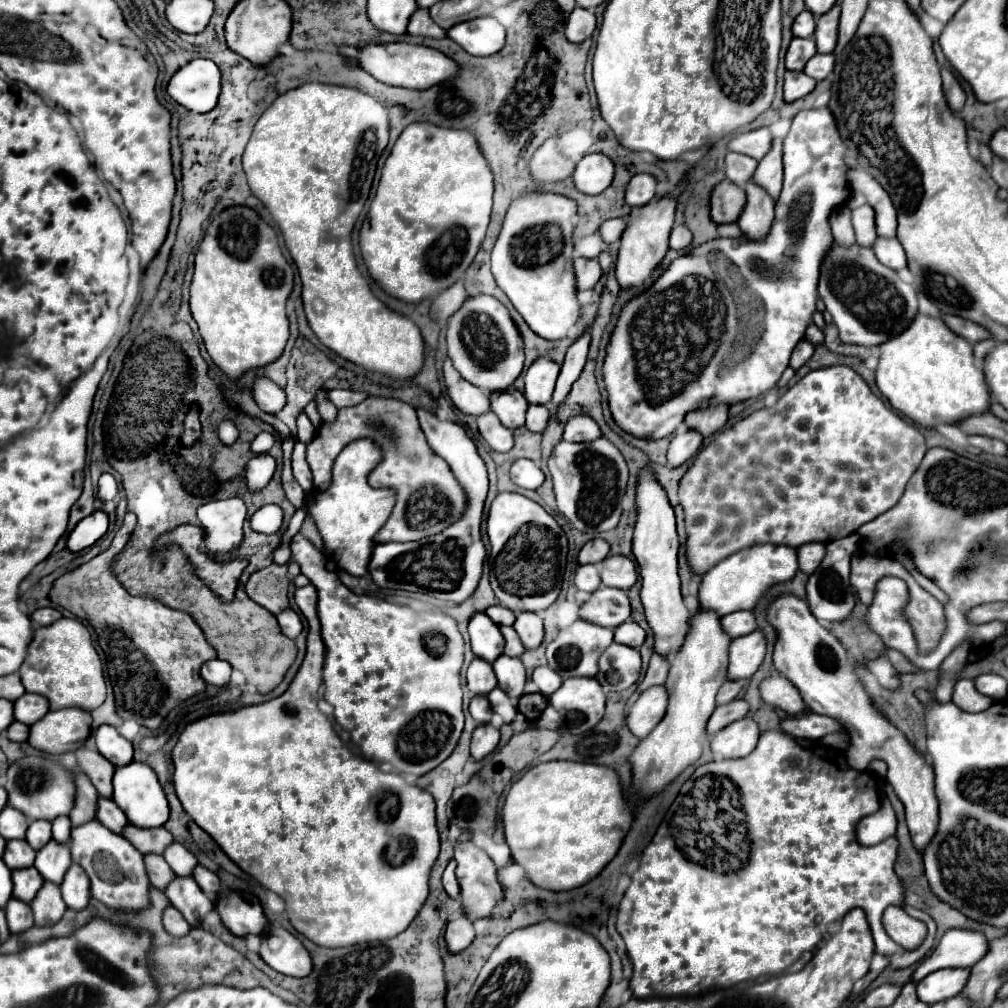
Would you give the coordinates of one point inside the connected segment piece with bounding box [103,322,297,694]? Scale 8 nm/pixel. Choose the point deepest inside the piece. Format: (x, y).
(162, 374)

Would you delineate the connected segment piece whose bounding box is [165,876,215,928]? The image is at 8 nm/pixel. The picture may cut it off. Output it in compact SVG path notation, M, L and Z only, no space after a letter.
M177 876L165 890L169 902L181 910L185 920L191 928L201 928L205 916L215 908L215 904L197 888L197 882L193 878L181 878Z

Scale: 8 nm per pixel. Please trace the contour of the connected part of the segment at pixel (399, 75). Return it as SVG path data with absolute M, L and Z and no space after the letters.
M407 42L365 46L361 50L361 56L355 58L355 62L361 64L365 70L369 70L379 82L385 82L389 86L403 86L411 90L425 90L431 88L433 84L441 84L457 76L457 66L443 52L427 46L413 46Z

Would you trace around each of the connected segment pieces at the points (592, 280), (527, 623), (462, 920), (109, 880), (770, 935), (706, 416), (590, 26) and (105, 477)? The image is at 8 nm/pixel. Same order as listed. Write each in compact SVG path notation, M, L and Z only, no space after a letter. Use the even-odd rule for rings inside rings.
M575 258L573 266L575 266L577 288L579 288L579 290L595 288L595 284L599 282L599 278L603 276L599 258Z
M533 612L517 614L513 628L519 634L525 650L533 650L533 648L541 646L545 632L543 632L543 620L537 614L533 614Z
M465 914L455 920L449 920L445 940L451 952L461 952L473 942L473 938L475 938L475 928L473 928L473 922Z
M99 820L81 824L71 830L71 856L91 880L91 896L111 910L139 912L149 906L149 878L145 872L143 854L133 848L123 836L109 832Z
M781 730L777 732L763 732L759 738L757 748L745 756L745 758L737 758L737 760L721 760L721 762L709 762L699 766L693 776L683 784L681 792L677 794L675 802L671 804L671 808L667 810L661 826L657 828L651 844L643 850L641 860L639 860L639 868L633 874L631 886L627 888L621 904L619 904L619 918L617 918L617 930L625 940L627 946L627 954L633 960L633 978L631 978L631 990L637 998L677 998L677 996L705 996L711 994L715 990L723 990L723 988L731 988L739 982L747 982L747 980L755 980L759 976L775 976L781 974L787 966L791 966L803 952L813 950L817 946L817 942L823 938L827 924L843 918L849 910L853 908L863 908L867 914L867 920L871 924L871 932L875 938L875 952L889 958L889 966L891 968L907 968L915 962L919 962L921 958L925 958L925 954L933 948L933 938L935 938L935 920L917 908L907 908L903 902L903 886L893 870L895 858L897 858L897 838L887 838L879 844L875 844L873 848L857 848L857 836L855 836L855 828L857 822L869 814L875 814L879 810L879 792L877 792L877 784L875 784L875 776L871 772L857 772L853 768L845 768L849 766L845 760L845 754L835 750L835 748L827 748L827 746L813 746L813 748L803 748L799 746L793 738L785 736ZM897 904L897 906L905 906L907 914L923 920L929 928L929 934L925 938L925 942L917 948L917 950L903 950L897 942L891 940L891 936L885 932L881 916L885 912L887 906Z
M717 404L717 406L707 406L707 408L699 408L693 410L685 416L685 422L689 428L699 430L705 438L713 436L717 430L721 430L727 422L727 404Z
M575 8L567 20L567 28L565 28L565 36L569 42L579 44L587 38L591 38L593 30L595 30L595 14L587 8Z
M101 474L97 496L101 500L113 500L117 496L117 490L119 490L119 484L117 484L115 476L113 474Z

